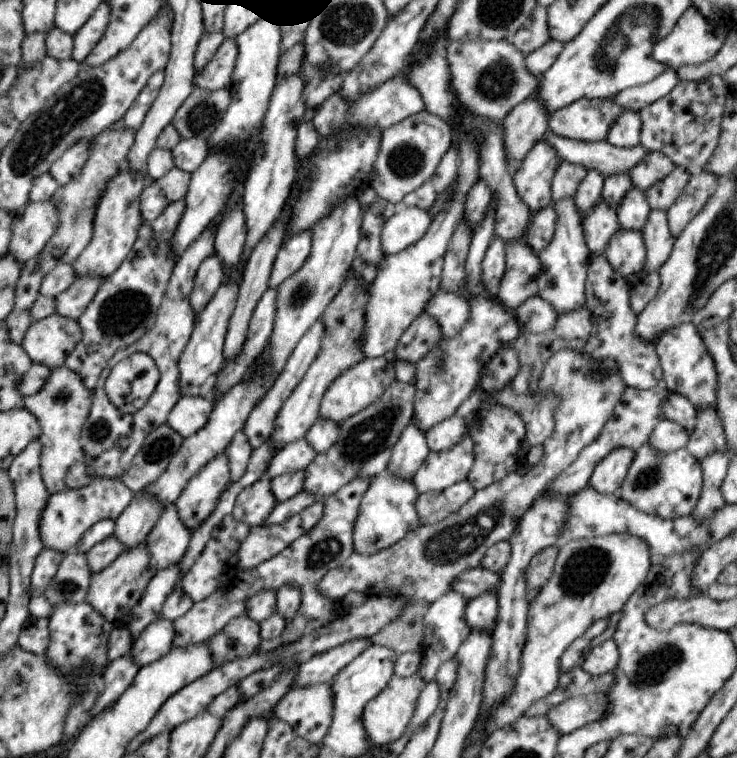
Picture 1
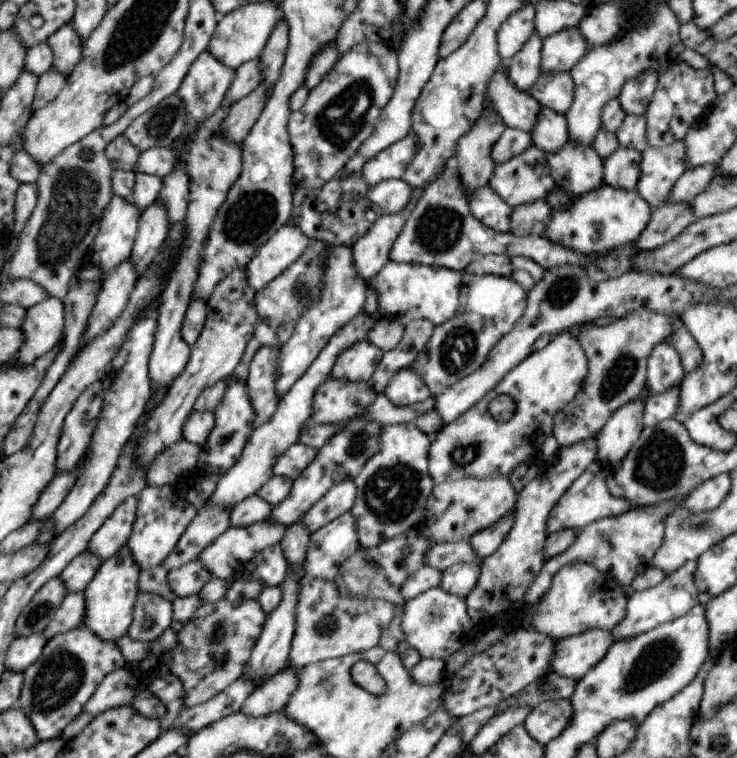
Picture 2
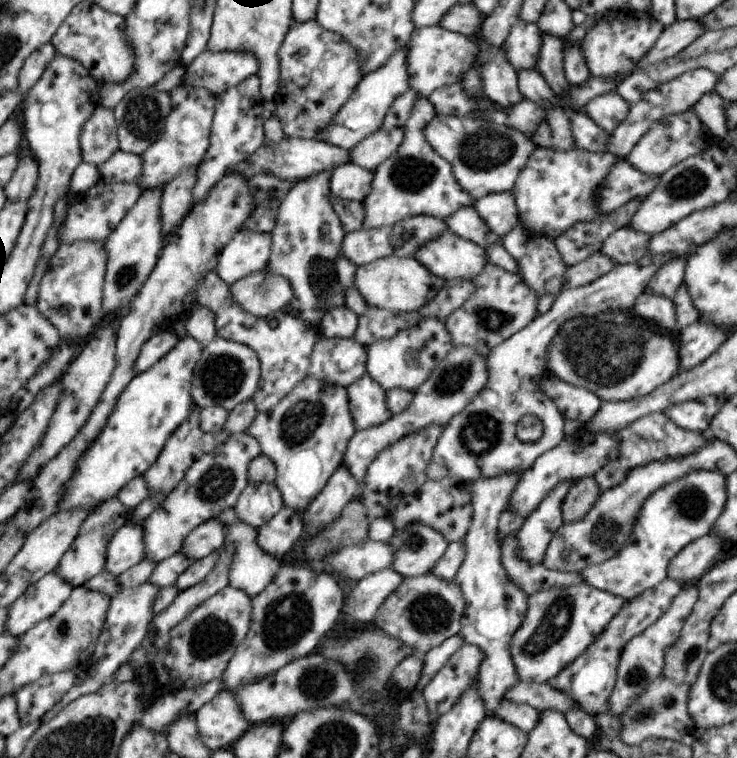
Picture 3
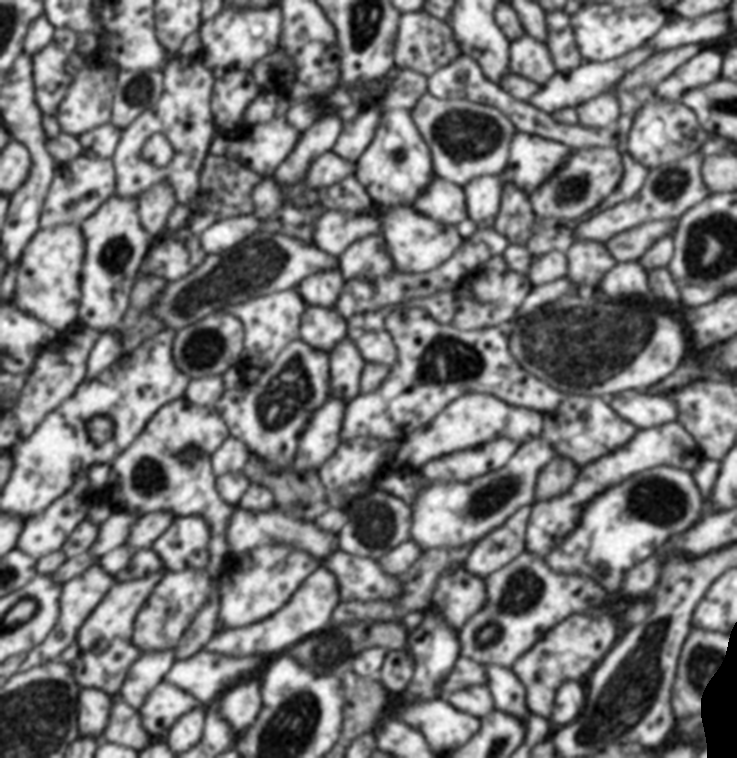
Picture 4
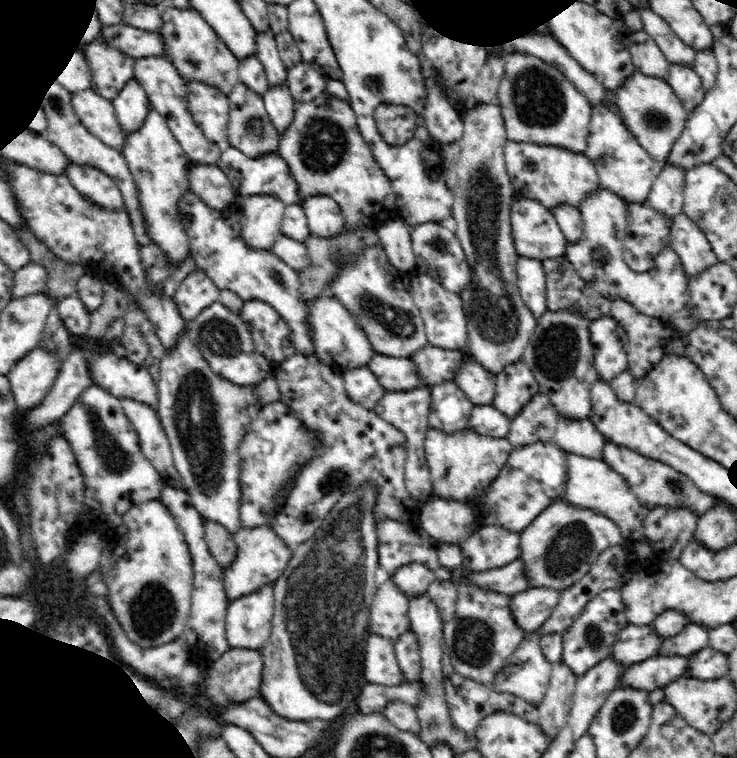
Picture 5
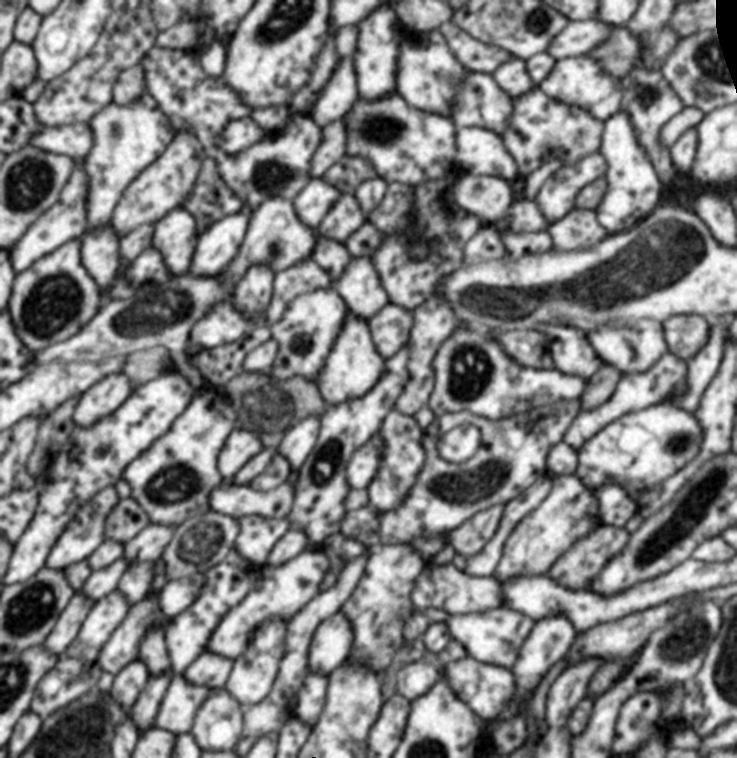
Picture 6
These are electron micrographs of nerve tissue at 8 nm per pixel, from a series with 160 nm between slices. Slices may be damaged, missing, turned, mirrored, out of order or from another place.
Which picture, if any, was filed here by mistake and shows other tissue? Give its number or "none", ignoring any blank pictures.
none

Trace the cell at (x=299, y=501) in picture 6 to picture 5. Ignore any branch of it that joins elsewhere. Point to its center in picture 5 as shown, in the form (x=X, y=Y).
(x=216, y=249)

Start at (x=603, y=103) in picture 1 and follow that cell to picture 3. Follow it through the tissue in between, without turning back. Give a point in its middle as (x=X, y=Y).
(x=522, y=50)

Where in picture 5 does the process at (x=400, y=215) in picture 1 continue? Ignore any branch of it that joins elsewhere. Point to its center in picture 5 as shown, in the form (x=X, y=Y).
(x=557, y=353)

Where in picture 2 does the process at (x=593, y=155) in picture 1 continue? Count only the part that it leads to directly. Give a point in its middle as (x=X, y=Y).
(x=520, y=111)

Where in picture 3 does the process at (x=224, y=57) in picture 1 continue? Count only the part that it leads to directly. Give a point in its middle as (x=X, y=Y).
(x=253, y=14)

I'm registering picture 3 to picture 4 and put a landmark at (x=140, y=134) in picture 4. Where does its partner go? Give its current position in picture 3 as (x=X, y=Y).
(x=143, y=158)

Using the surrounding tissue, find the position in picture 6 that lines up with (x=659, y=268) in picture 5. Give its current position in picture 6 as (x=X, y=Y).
(x=163, y=119)

